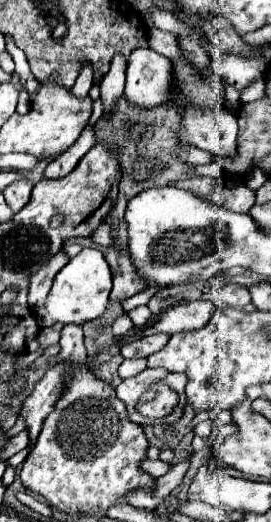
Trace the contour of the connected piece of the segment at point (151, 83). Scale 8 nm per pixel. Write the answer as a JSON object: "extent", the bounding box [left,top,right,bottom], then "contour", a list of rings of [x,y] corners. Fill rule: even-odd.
{"extent":[126,48,172,106],"contour":[[[136,48],[128,58],[126,96],[132,104],[158,106],[168,100],[172,64],[152,48]]]}

